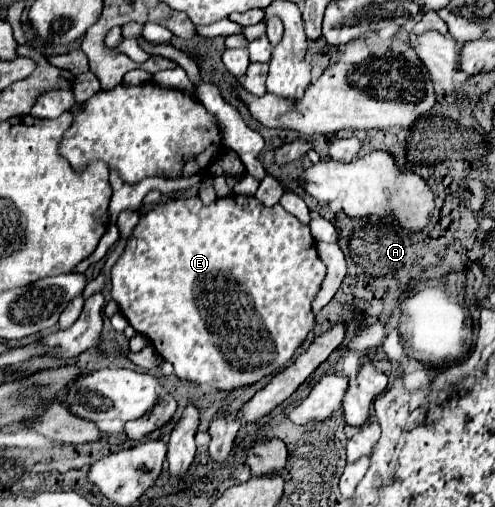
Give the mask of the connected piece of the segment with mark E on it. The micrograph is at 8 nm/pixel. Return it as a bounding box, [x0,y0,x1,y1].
[111,194,325,390]

